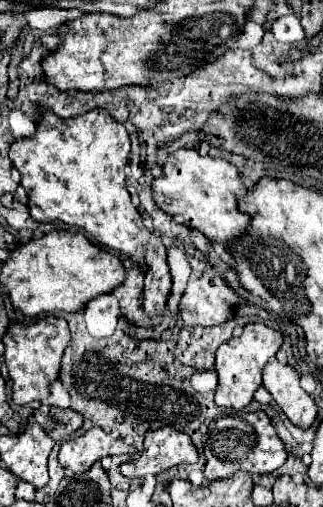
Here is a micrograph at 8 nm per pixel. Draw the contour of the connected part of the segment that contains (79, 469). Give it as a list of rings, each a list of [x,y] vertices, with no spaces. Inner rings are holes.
[[[92,427],[86,435],[66,441],[60,447],[58,461],[64,469],[70,469],[74,473],[84,473],[102,457],[122,453],[122,447],[124,447],[122,439],[104,433],[100,427]]]

